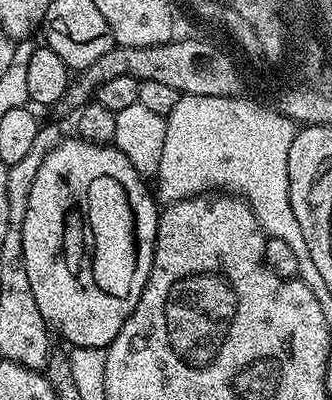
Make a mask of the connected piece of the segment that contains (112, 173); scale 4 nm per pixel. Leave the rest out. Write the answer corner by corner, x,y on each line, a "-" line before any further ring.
79,138
61,139
60,143
54,146
46,154
42,166
38,166
38,174
34,174
34,182
30,186
30,198
26,206
26,214
23,220
19,221
18,227
22,234
22,258
26,266
26,275
30,278
30,290
34,290
34,302
38,302
38,310
42,310
42,318
48,323
49,329
57,337
69,340
71,347
100,347
107,349
108,345
114,342
118,330
130,318
134,306
138,306
142,290
146,286
148,276
152,272
152,259
156,249
156,227
160,221
160,212
157,197
153,189
146,185
145,177
141,176
138,170
131,165
126,154
112,144
92,144
88,140

